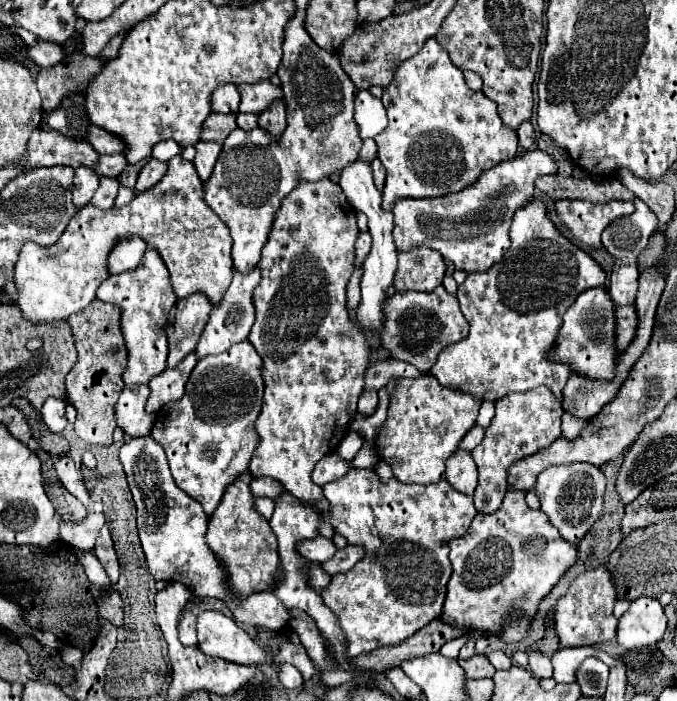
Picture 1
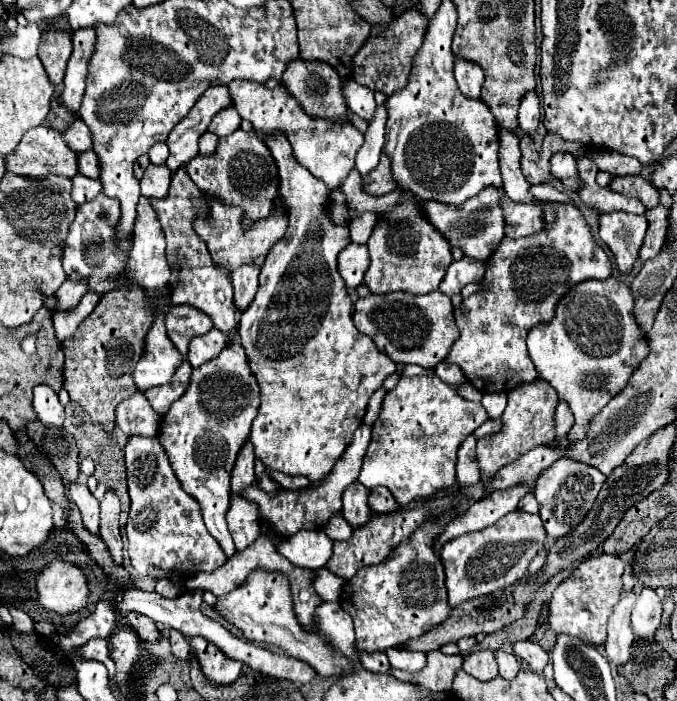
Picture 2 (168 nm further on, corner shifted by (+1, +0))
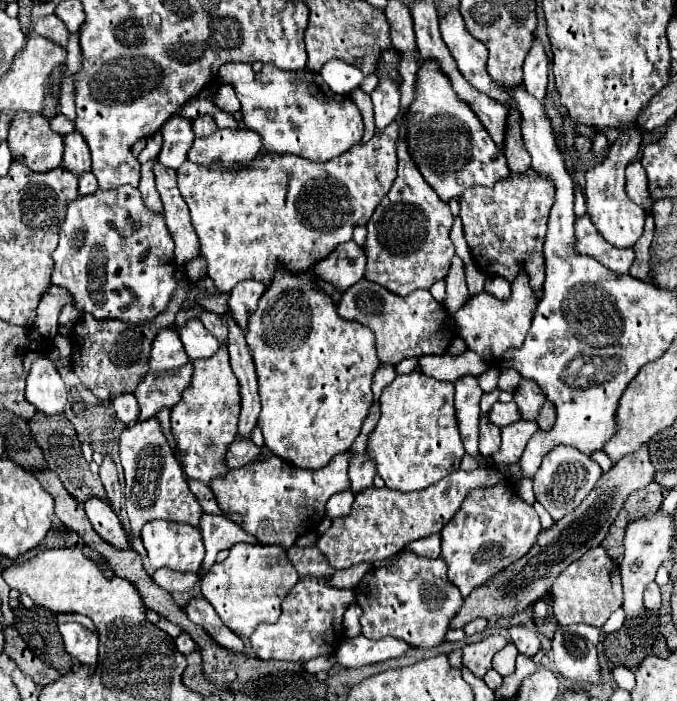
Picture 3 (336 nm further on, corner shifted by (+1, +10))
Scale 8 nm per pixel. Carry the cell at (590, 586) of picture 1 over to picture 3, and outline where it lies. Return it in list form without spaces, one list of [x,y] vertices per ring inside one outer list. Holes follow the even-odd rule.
[[[603,547],[589,549],[583,557],[573,561],[553,583],[553,613],[559,625],[585,623],[601,627],[613,611],[621,607],[621,575],[619,565],[607,555]]]

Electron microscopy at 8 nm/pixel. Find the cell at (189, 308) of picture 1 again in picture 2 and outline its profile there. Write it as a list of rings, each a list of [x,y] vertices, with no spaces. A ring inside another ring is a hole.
[[[171,305],[165,317],[167,323],[167,335],[175,343],[175,347],[185,355],[187,345],[193,337],[205,335],[213,329],[211,319],[189,305]]]

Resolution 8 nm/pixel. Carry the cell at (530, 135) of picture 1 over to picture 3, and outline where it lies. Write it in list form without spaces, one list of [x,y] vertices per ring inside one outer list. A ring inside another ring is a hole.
[[[539,41],[533,43],[523,63],[523,89],[535,99],[543,101],[547,91],[547,55]]]

